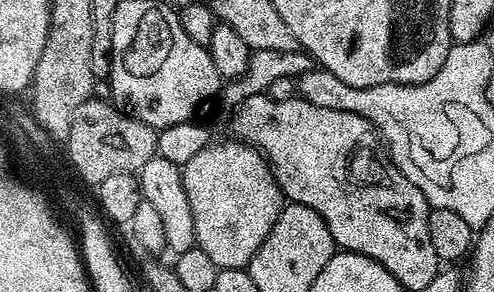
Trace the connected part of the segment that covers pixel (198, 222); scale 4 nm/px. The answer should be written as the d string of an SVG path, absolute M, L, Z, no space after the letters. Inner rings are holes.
M212 141L193 160L182 166L189 209L193 211L193 228L197 249L205 252L219 269L250 267L251 257L261 248L269 228L283 211L283 189L266 158L246 142Z

